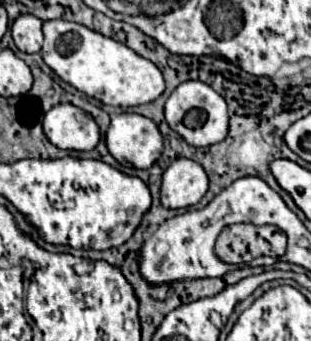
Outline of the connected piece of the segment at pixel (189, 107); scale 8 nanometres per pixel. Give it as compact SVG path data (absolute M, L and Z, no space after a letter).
M199 80L183 82L173 90L169 100L165 102L165 120L171 126L171 130L175 130L187 144L195 148L211 146L225 140L227 124L229 124L225 100L211 86Z

